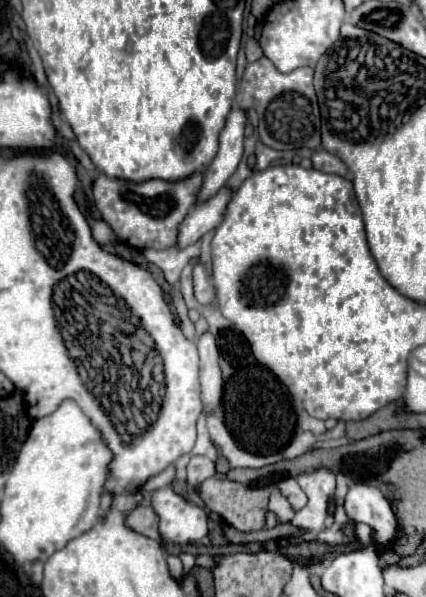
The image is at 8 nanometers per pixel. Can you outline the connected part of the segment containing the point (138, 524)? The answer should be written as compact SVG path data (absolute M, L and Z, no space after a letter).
M139 504L139 508L135 508L127 518L125 518L125 526L131 528L137 534L143 534L147 538L153 538L157 542L161 542L159 530L157 530L159 518L157 514L149 508L149 504Z

